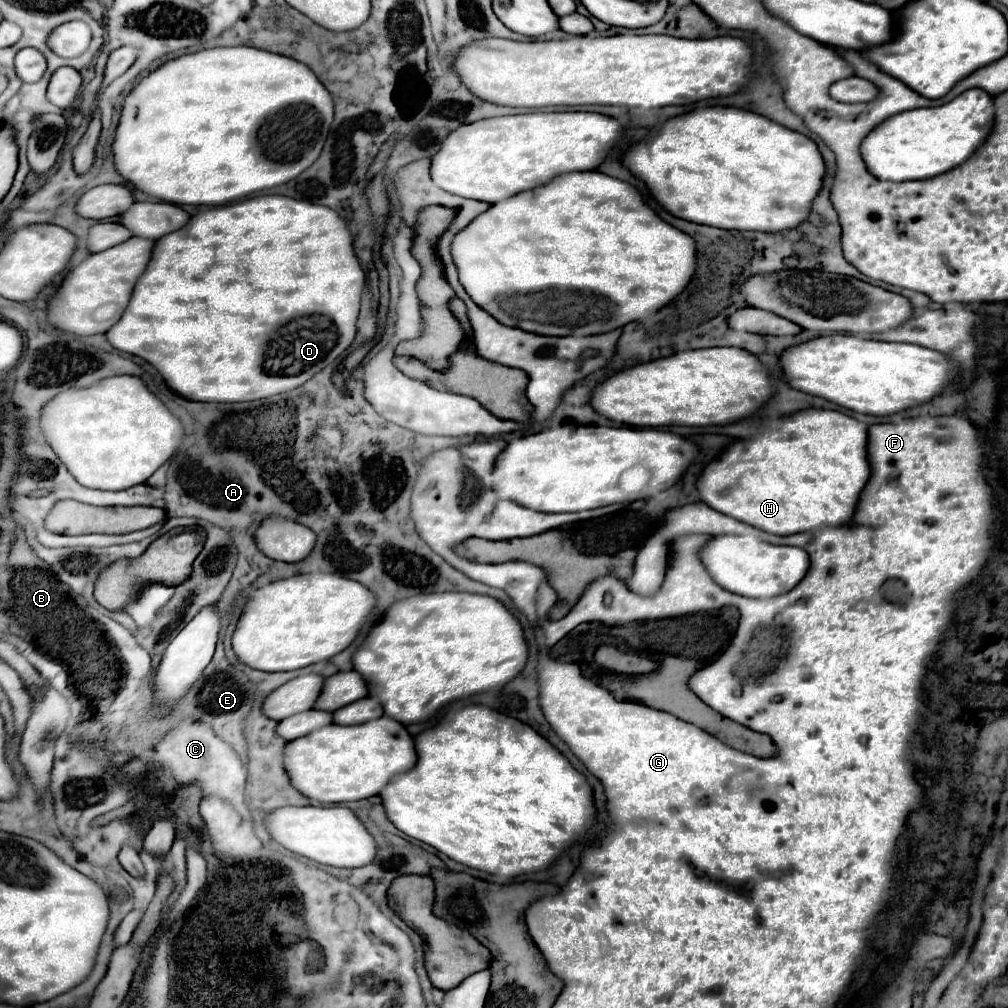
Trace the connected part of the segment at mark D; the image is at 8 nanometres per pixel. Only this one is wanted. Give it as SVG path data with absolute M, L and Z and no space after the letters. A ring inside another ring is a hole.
M262 195L262 197L244 199L240 203L232 203L226 207L200 211L190 219L190 223L186 227L182 227L180 231L174 231L172 235L164 235L164 239L156 241L152 259L150 259L144 275L138 279L138 283L134 287L128 311L124 311L120 323L116 323L116 327L112 327L106 333L106 337L116 349L138 355L144 361L148 361L164 377L164 381L168 383L168 387L172 387L172 391L176 391L178 395L182 395L184 399L190 399L190 401L236 403L256 401L256 399L292 391L292 389L304 385L308 379L312 379L324 367L328 367L330 361L334 361L338 355L342 355L354 341L360 301L362 301L362 293L366 289L366 273L362 271L362 267L358 263L352 243L354 243L354 237L352 237L346 221L334 209L328 209L324 205L316 205L310 201L298 201L298 199L284 197L284 195ZM260 379L284 379L284 383L260 383Z

